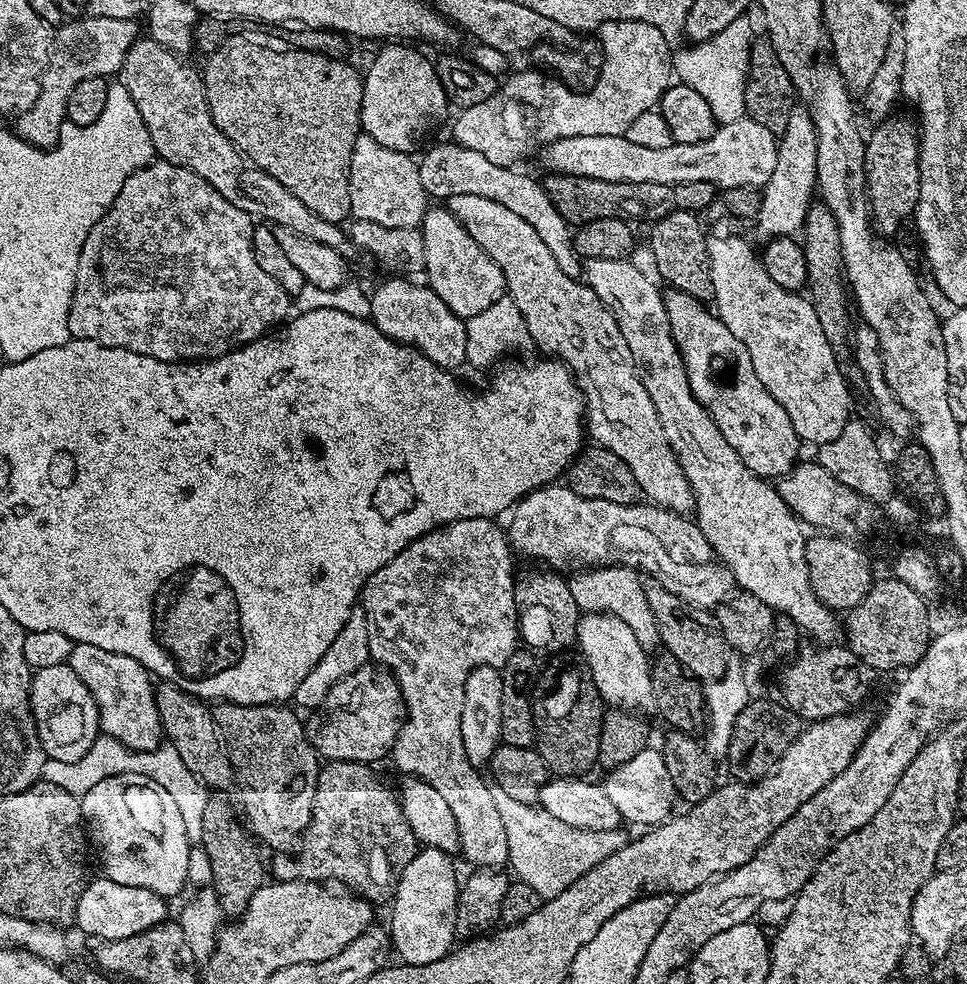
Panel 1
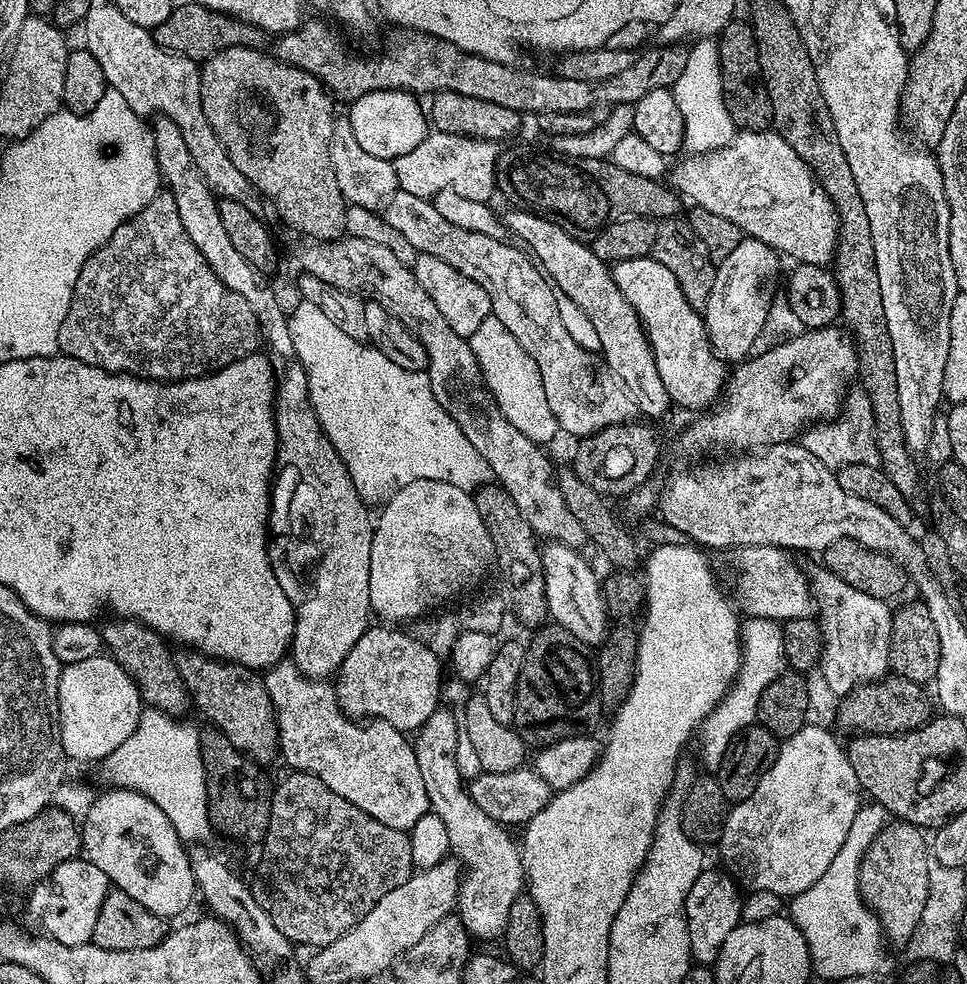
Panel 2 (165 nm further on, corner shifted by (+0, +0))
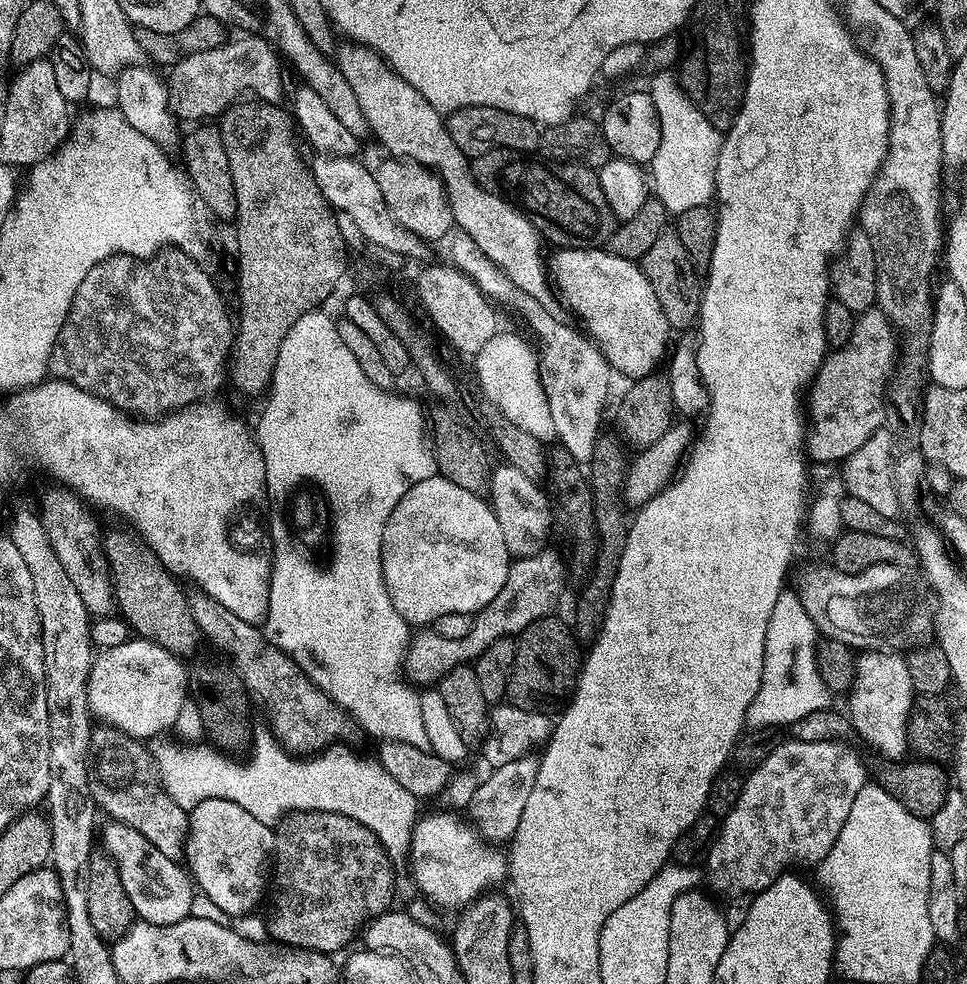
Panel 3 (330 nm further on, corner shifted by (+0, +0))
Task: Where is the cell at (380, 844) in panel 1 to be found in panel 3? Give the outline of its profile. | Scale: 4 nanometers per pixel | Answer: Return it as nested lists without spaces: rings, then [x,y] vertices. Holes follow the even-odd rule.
[[[322,810],[288,813],[274,828],[274,867],[270,872],[272,905],[268,908],[267,935],[278,944],[337,954],[355,936],[357,939],[365,925],[393,907],[396,872],[392,867],[392,857],[380,839],[362,826],[362,822],[346,818],[346,814]]]

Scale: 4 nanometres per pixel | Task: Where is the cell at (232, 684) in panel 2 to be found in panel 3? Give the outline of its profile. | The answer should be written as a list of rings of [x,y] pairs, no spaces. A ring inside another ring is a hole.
[[[131,531],[128,532],[112,532],[109,536],[107,533],[103,537],[104,553],[112,571],[112,585],[116,591],[119,615],[139,639],[154,642],[181,658],[189,658],[188,656],[195,654],[196,647],[202,644],[202,637],[200,628],[194,622],[194,614],[190,614],[188,592],[180,589],[181,581],[164,567],[162,561],[148,549],[148,545],[137,539]]]

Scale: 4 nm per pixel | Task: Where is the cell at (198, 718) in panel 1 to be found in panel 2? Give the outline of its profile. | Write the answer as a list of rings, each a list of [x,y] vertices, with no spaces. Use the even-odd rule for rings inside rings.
[[[112,618],[108,625],[103,625],[102,635],[107,655],[124,667],[126,674],[136,683],[141,701],[147,707],[175,717],[190,708],[190,697],[180,677],[176,656],[167,648],[169,645],[165,637],[131,618]]]

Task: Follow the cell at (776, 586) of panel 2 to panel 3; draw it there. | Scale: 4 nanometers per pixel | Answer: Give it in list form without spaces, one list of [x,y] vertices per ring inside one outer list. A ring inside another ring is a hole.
[[[828,562],[812,564],[801,570],[794,590],[802,606],[806,606],[806,614],[810,614],[817,633],[830,640],[846,642],[854,650],[912,650],[923,645],[927,641],[924,639],[934,632],[934,600],[930,589],[915,571],[906,568],[889,564],[870,566],[870,570],[862,570],[855,576],[833,568]]]

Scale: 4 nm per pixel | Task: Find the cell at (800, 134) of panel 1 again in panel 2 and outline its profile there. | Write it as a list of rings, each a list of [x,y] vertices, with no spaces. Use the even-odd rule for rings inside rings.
[[[744,238],[732,253],[716,264],[714,286],[710,286],[710,298],[706,298],[702,315],[712,351],[722,362],[743,361],[757,347],[756,339],[768,320],[768,298],[760,292],[760,279],[775,270],[776,259],[776,249],[766,242]]]

